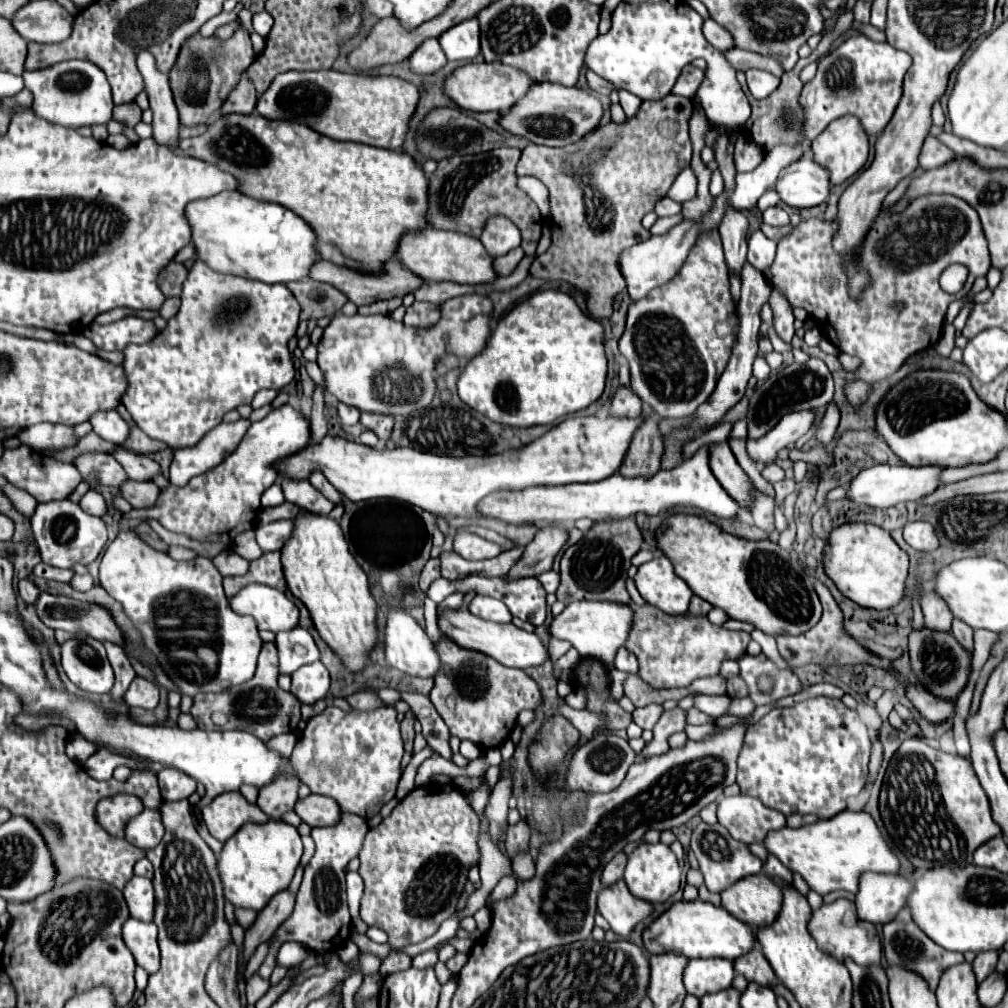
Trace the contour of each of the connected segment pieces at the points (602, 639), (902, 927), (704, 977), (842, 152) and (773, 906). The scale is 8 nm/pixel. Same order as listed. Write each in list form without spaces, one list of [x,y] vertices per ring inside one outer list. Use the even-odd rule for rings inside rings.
[[[605,600],[571,602],[557,618],[553,618],[549,626],[549,634],[559,640],[571,642],[573,648],[577,648],[579,654],[583,656],[589,654],[601,658],[605,664],[611,664],[617,648],[621,648],[629,638],[629,630],[633,626],[633,614],[635,610],[631,604],[617,604]]]
[[[907,906],[891,922],[887,922],[883,926],[883,956],[885,956],[889,966],[897,966],[897,968],[915,972],[921,978],[925,978],[925,982],[929,984],[929,990],[933,990],[933,992],[935,992],[935,988],[937,988],[937,984],[941,980],[941,974],[947,968],[955,966],[959,962],[965,962],[961,952],[949,952],[949,950],[937,946],[929,936],[925,936],[919,930],[919,926],[911,920],[911,914],[909,914]]]
[[[697,958],[685,966],[683,984],[687,994],[701,998],[707,992],[729,988],[733,976],[733,962],[725,962],[725,958]]]
[[[847,114],[843,118],[837,118],[835,122],[831,122],[813,140],[813,146],[811,148],[813,148],[815,160],[821,162],[821,166],[829,170],[831,184],[841,184],[841,182],[845,182],[847,178],[851,178],[853,174],[857,174],[865,166],[867,156],[869,156],[869,138],[865,136],[865,130],[863,130],[859,118]]]
[[[753,874],[737,880],[729,890],[723,890],[721,904],[745,924],[759,928],[773,922],[775,914],[781,910],[781,890],[771,878]]]

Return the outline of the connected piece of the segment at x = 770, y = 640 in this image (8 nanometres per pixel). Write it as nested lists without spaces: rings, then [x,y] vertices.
[[[753,630],[753,632],[751,632],[751,638],[763,646],[763,654],[765,654],[767,658],[771,658],[779,668],[787,668],[787,662],[781,658],[773,636],[767,636],[767,634],[759,632],[759,630]]]

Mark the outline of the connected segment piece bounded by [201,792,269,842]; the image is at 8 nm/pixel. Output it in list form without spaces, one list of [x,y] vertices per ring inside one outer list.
[[[241,792],[219,794],[211,804],[201,808],[201,816],[211,836],[219,842],[229,840],[245,822],[261,824],[269,820],[257,806],[249,804]]]

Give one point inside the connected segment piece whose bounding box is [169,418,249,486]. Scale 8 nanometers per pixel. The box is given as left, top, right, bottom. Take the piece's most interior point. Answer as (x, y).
(221, 441)

